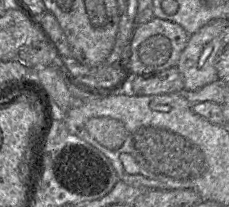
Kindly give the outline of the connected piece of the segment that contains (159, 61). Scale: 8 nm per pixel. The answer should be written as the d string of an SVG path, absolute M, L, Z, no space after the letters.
M155 17L135 26L128 58L130 75L151 77L176 66L190 36L181 26Z

